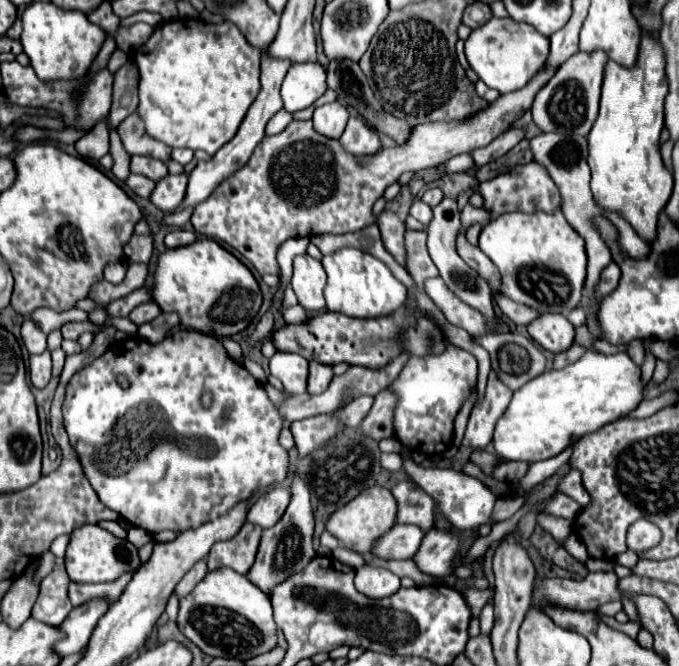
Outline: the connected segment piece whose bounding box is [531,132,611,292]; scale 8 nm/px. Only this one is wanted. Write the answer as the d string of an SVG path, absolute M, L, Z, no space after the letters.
M555 132L553 134L539 134L531 140L531 150L533 150L535 160L547 168L555 186L559 188L559 194L563 198L563 204L561 204L563 216L583 236L583 240L587 244L587 282L585 282L585 288L591 292L599 280L601 270L611 262L611 254L609 254L609 248L603 244L599 232L595 232L595 228L591 224L591 216L603 214L603 210L597 208L593 194L589 190L591 172L587 166L587 140L583 136L563 136L563 134L555 134Z

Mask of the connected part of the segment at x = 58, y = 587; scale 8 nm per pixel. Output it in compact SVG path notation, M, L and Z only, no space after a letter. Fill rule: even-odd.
M57 558L53 572L41 582L41 592L33 606L31 616L43 620L49 626L59 626L73 608L67 596L67 584L69 576L65 572L65 564L61 558Z

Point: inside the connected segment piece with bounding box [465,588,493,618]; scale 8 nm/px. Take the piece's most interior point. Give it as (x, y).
(475, 600)

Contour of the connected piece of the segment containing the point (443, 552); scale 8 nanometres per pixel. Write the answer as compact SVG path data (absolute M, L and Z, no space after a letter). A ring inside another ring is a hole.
M433 528L425 534L419 552L413 556L413 562L423 574L429 574L433 578L447 576L453 570L451 560L457 552L461 552L459 532L441 532Z

